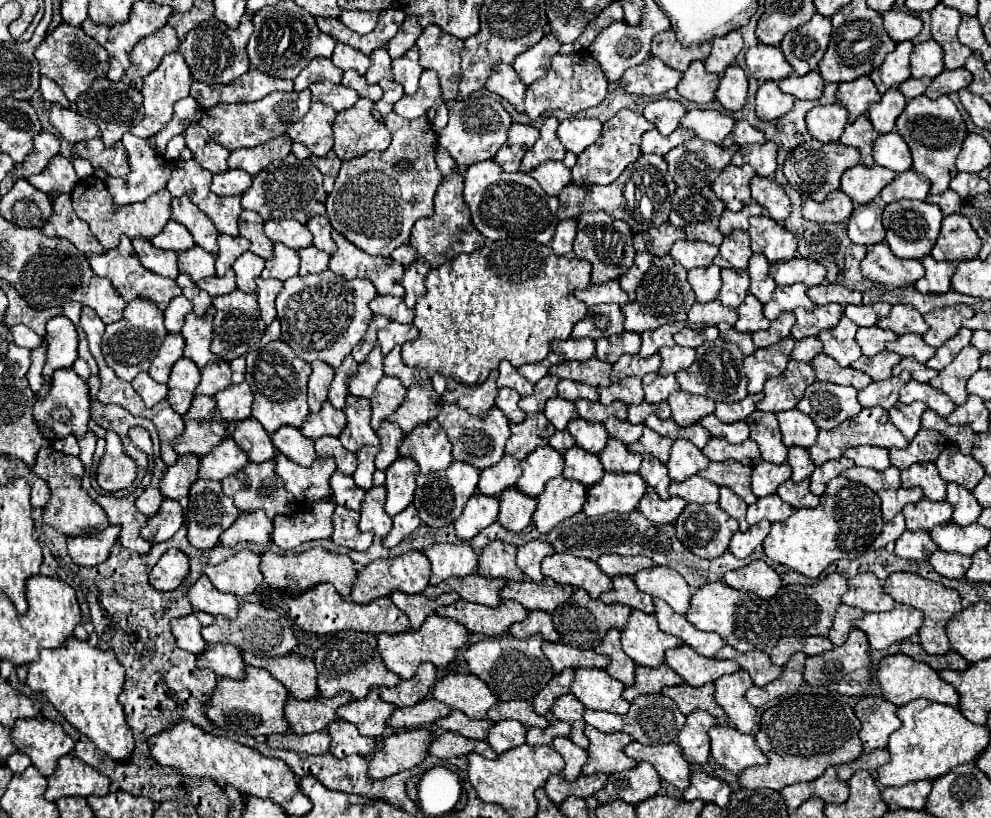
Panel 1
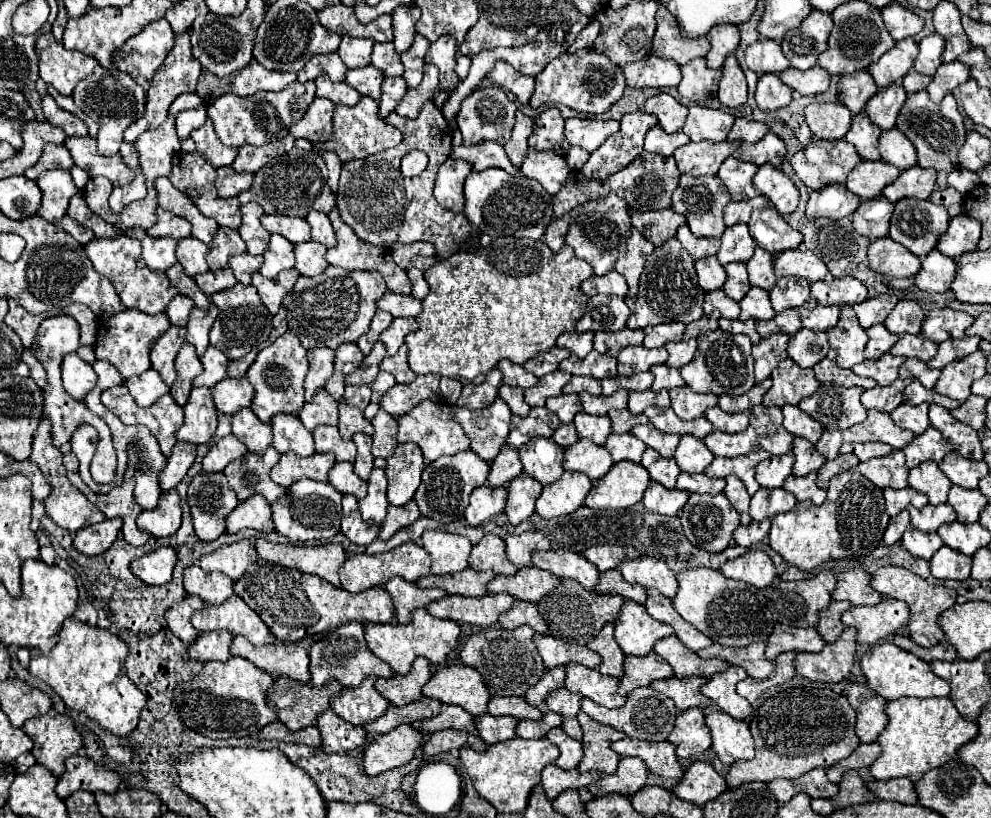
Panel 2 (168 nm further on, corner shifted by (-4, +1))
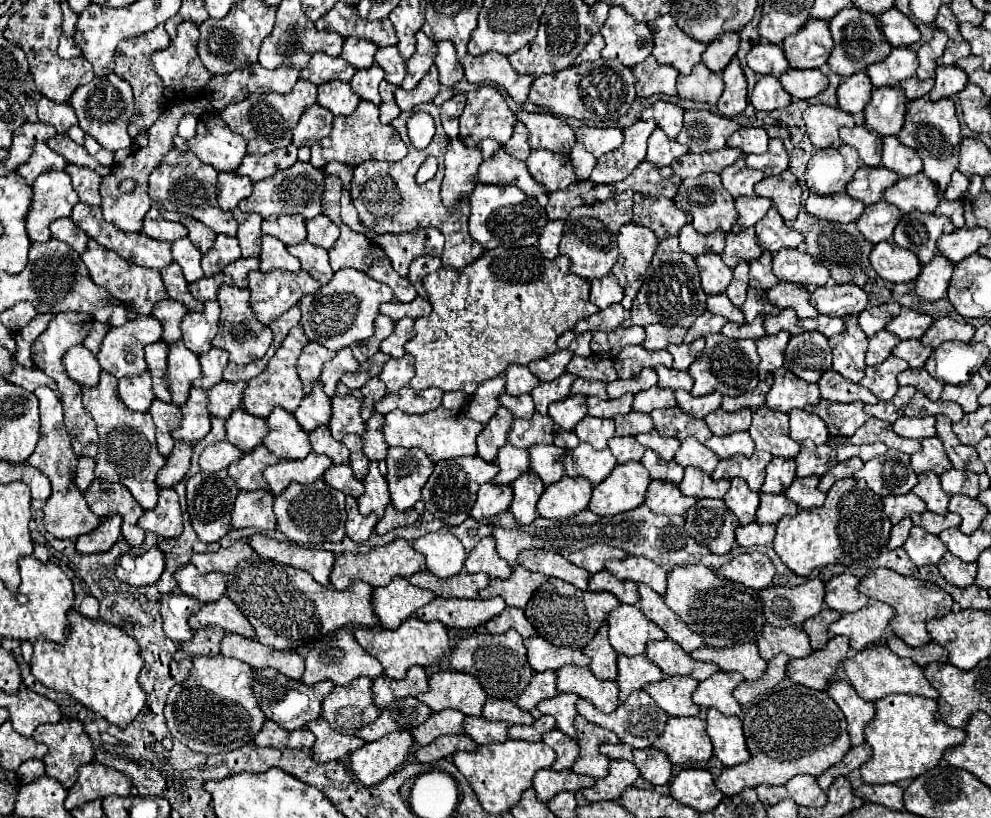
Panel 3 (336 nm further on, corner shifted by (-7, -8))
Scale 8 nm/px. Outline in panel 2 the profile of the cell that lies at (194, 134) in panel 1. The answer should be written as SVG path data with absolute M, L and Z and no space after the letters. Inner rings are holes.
M206 119L206 123L202 127L198 127L198 129L194 129L190 133L190 137L196 143L196 151L200 155L204 155L214 167L226 167L238 155L238 149L236 147L226 147L226 145L220 143L220 139L214 133L212 119Z

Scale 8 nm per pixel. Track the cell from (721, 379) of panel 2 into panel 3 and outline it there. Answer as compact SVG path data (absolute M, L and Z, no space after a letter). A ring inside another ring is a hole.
M709 334L705 340L707 344L703 352L689 366L689 374L695 380L695 386L691 390L693 396L705 396L711 392L721 392L723 396L741 396L743 392L757 388L759 356L757 356L757 348L753 340L731 340L723 334Z

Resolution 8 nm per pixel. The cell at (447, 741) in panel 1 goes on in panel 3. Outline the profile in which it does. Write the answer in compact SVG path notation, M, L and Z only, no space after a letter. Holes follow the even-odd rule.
M457 734L457 736L439 736L439 740L431 742L429 746L417 748L415 758L417 762L437 762L441 758L447 758L451 754L455 754L457 750L465 750L465 752L475 752L475 748L479 748L467 734Z

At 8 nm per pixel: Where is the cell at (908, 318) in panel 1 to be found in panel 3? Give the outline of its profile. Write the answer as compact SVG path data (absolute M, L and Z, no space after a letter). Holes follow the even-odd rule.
M901 308L899 316L893 318L887 324L887 330L897 334L901 340L909 340L909 338L921 338L925 334L925 330L933 324L933 318L927 314L919 314L911 308Z

